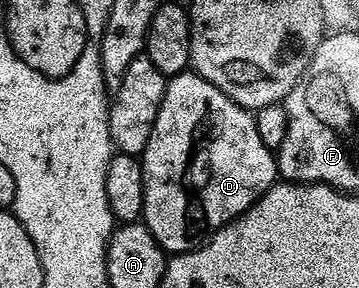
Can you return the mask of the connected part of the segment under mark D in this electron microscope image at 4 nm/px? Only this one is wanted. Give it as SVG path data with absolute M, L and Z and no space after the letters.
M197 72L169 79L148 148L141 154L140 161L144 172L141 221L170 256L190 252L196 244L249 212L280 178L275 151L269 150L264 140L260 140L254 114L236 105L223 90Z

